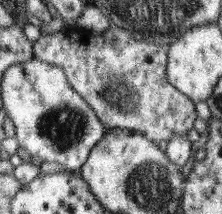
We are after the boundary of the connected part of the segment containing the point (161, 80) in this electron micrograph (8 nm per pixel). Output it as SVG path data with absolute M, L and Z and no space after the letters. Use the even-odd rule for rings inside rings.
M111 23L104 32L69 27L57 33L40 34L32 43L35 57L51 65L60 66L68 76L68 80L76 88L77 93L88 102L99 115L106 128L121 128L144 133L153 141L169 141L177 136L187 135L193 128L195 103L191 103L184 93L167 79L168 48L161 43L153 43L136 38L123 27Z

